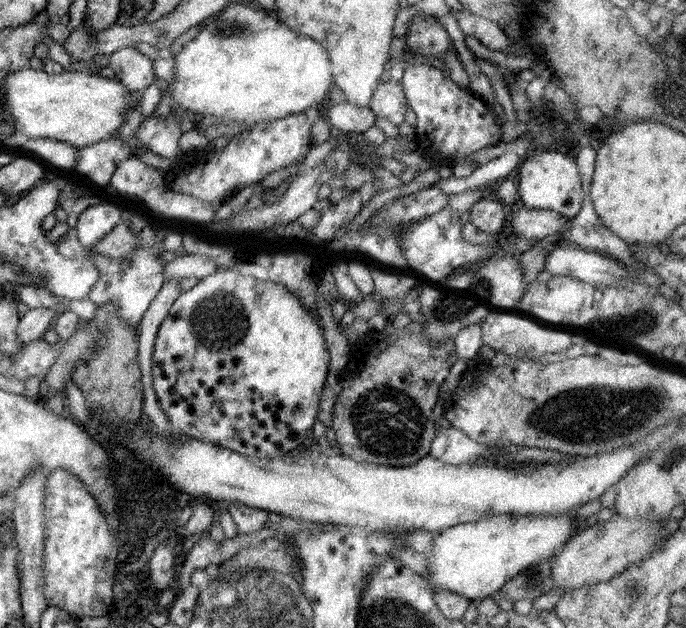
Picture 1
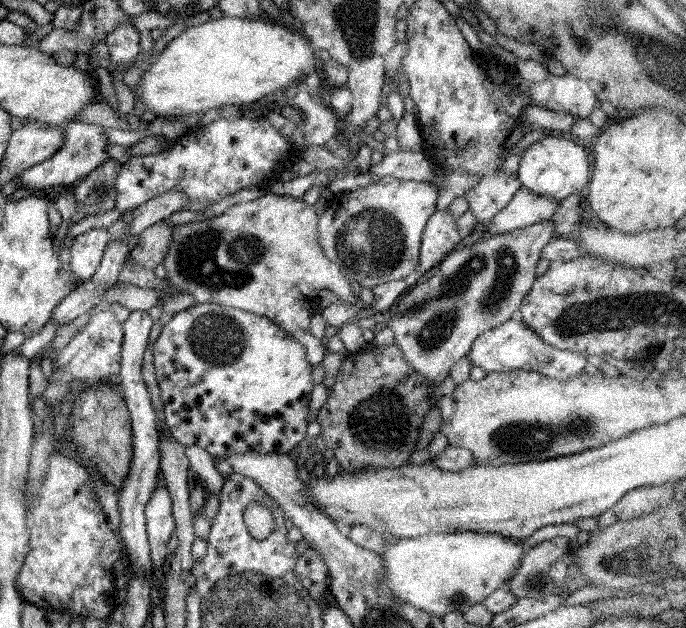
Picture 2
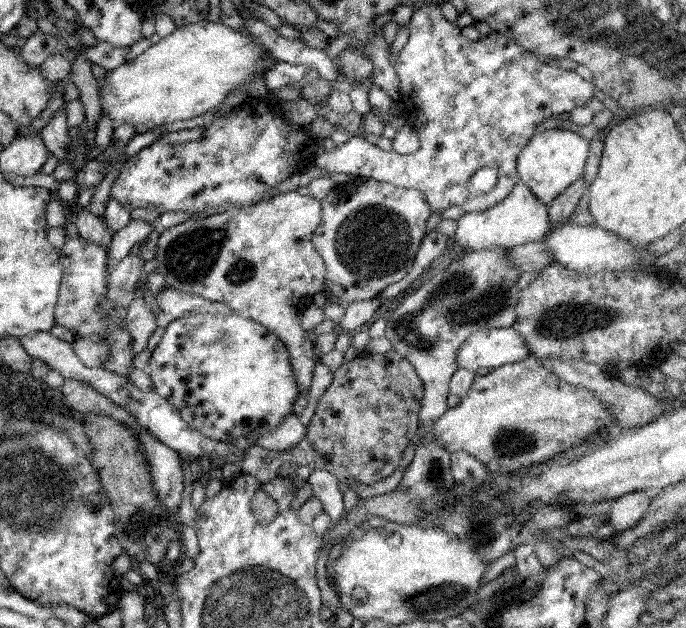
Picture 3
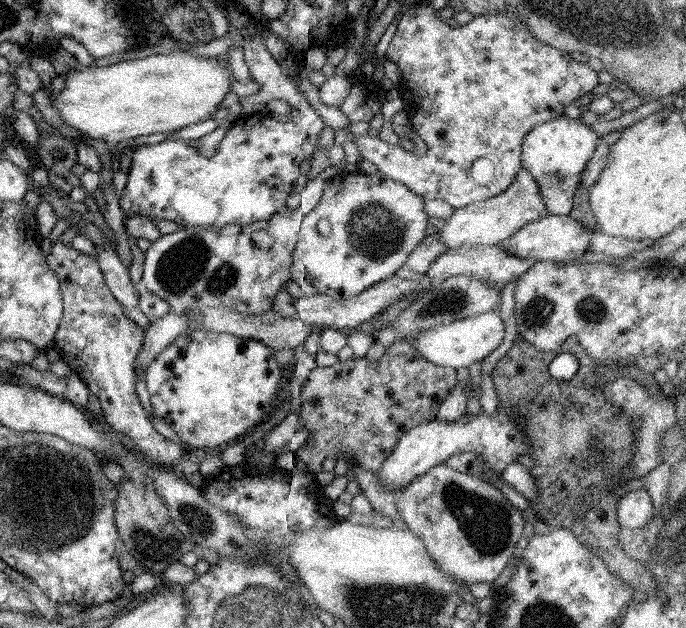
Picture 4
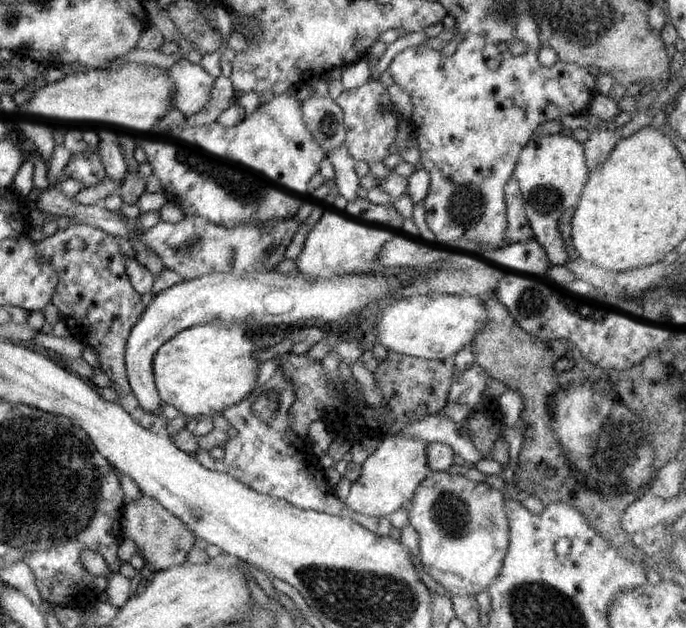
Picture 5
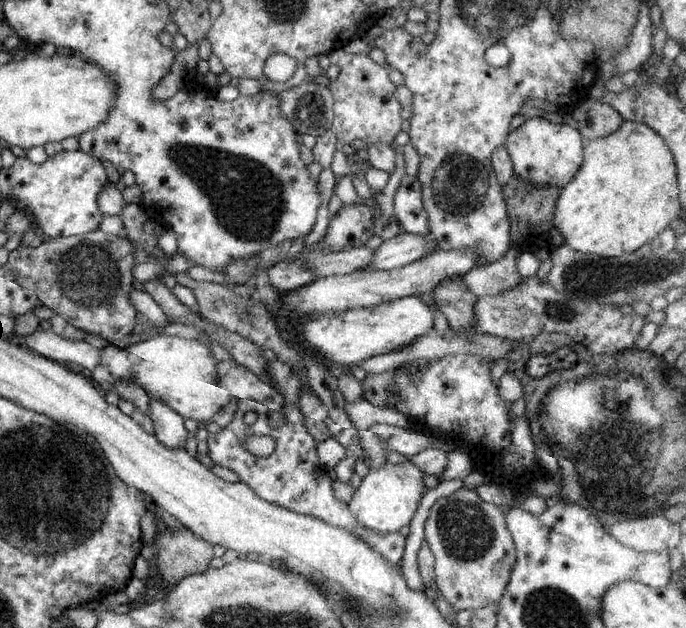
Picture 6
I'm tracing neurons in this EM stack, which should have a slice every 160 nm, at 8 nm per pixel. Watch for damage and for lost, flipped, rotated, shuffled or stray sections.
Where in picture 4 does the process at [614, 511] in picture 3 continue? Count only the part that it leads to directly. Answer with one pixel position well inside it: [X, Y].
[634, 511]

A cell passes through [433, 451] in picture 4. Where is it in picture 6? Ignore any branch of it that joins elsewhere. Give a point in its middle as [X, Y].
[387, 500]

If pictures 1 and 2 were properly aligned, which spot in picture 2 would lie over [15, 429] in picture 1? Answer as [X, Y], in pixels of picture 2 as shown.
[12, 437]

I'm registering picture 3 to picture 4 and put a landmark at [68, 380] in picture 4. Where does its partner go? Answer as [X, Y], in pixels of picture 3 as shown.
[67, 363]

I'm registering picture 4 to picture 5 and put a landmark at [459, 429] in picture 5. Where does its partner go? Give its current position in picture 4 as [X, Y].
[462, 434]

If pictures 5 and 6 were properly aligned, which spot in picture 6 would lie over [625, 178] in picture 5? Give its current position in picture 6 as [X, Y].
[617, 163]

